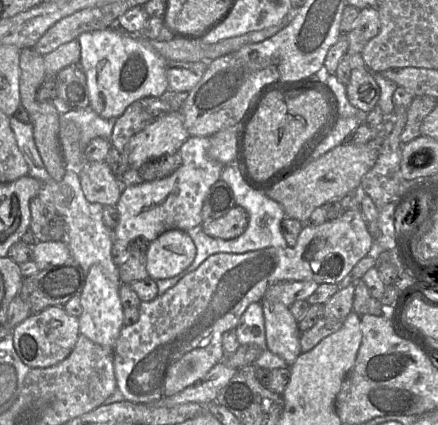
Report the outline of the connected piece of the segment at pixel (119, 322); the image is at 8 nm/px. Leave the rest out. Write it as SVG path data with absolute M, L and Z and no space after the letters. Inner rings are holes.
M99 264L90 267L80 295L82 313L79 318L80 334L96 344L114 348L124 326L123 305L119 296L119 286L111 282Z

